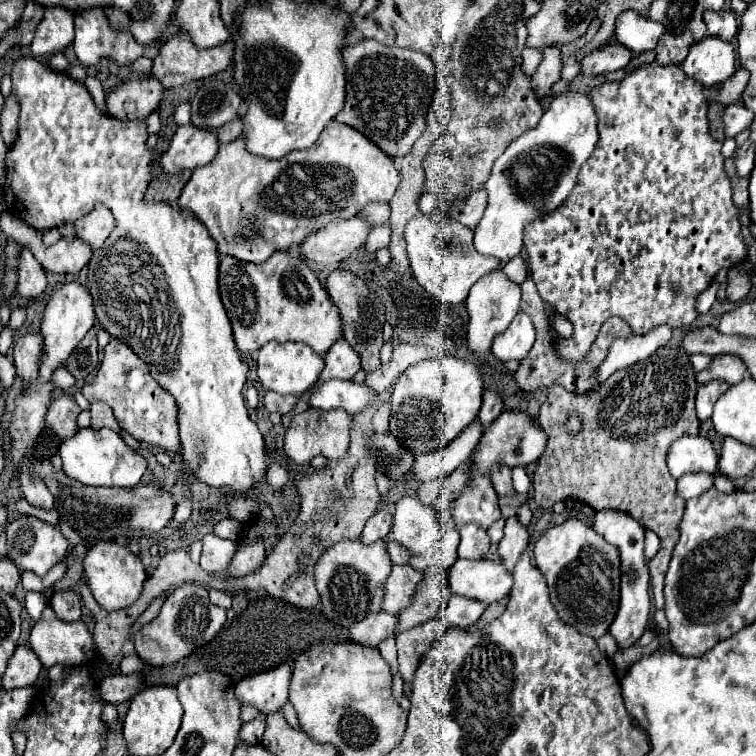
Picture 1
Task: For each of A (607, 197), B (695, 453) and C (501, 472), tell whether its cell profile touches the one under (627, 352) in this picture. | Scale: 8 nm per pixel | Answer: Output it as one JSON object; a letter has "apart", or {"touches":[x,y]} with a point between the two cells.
{"A":{"touches":[653,328]},"B":"apart","C":"apart"}

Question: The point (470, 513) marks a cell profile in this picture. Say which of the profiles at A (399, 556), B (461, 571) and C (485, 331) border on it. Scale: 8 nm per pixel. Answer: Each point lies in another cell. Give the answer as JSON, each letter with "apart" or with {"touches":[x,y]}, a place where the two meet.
{"A":"apart","B":"apart","C":"apart"}

